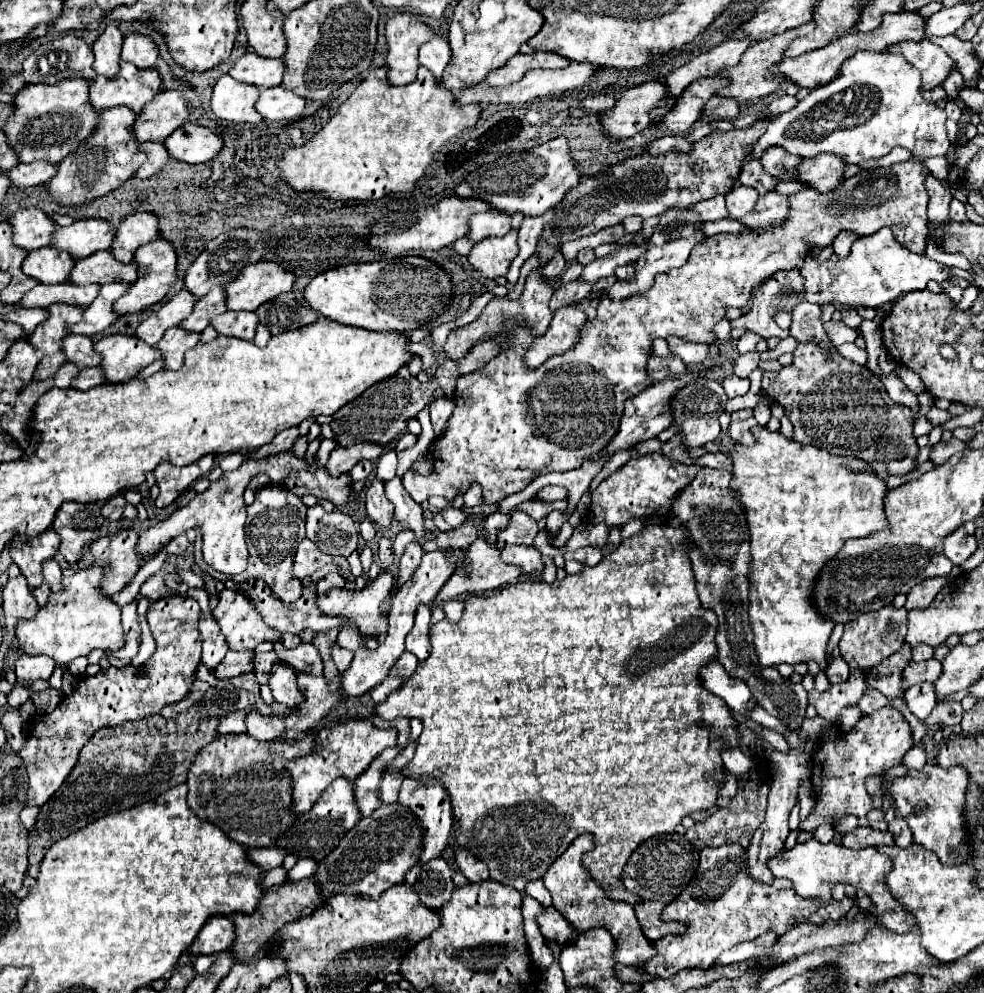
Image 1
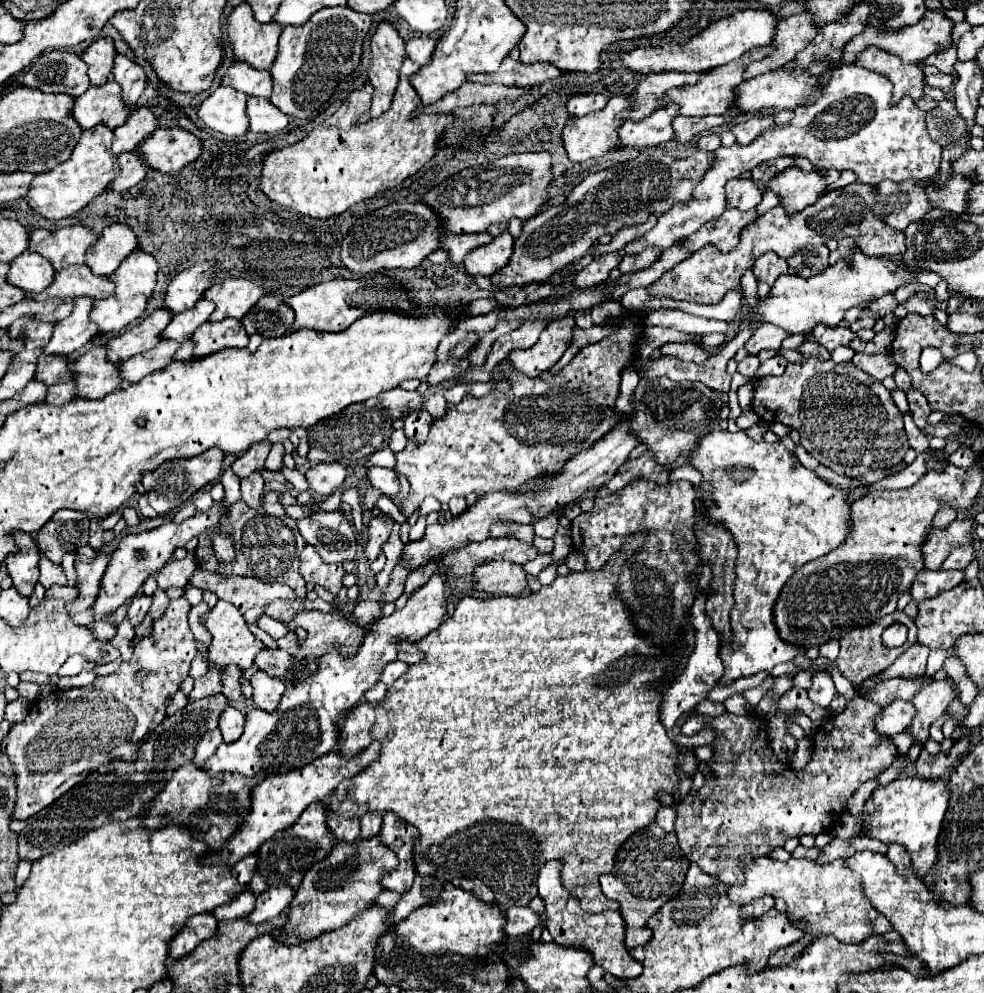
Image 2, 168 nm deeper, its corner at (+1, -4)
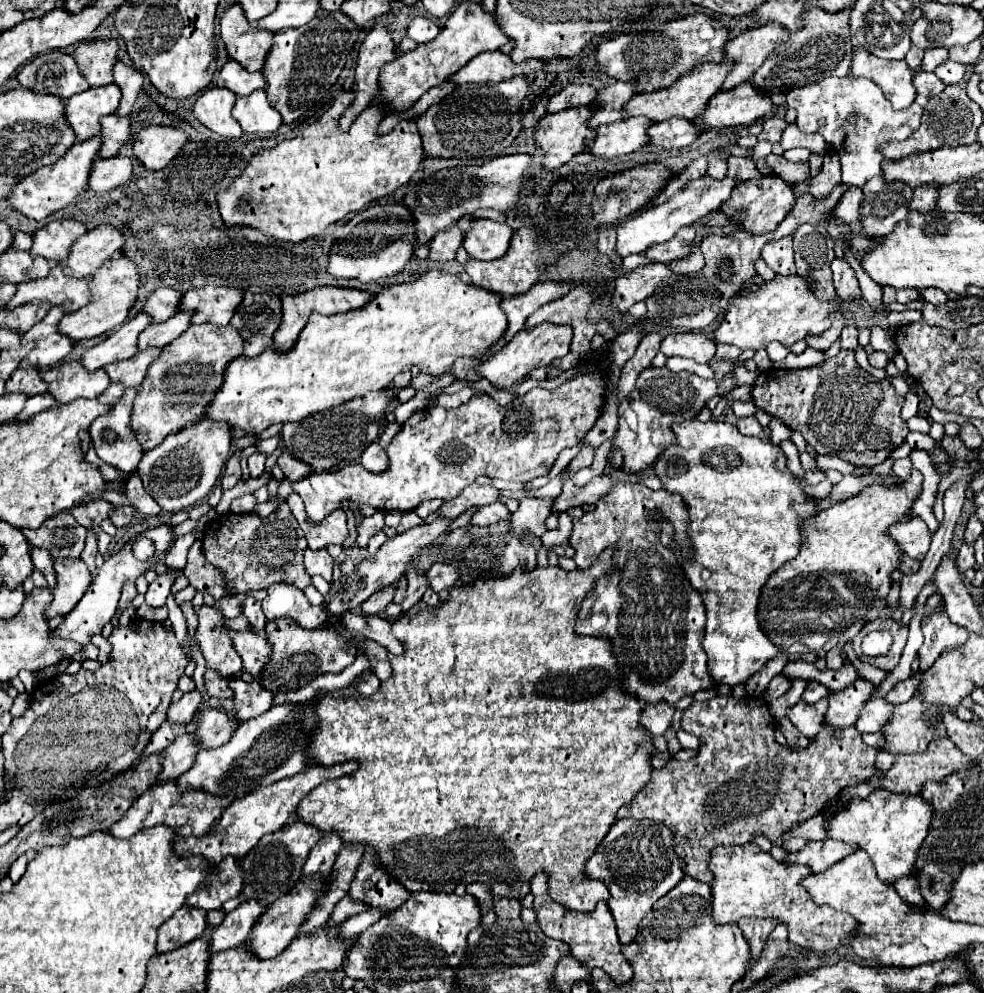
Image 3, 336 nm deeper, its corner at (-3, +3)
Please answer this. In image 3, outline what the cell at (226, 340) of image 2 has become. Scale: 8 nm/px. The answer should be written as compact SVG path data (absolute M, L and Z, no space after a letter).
M213 323L191 325L181 337L171 341L141 383L141 391L133 401L131 427L143 445L143 449L153 449L163 443L171 433L195 423L203 417L205 407L211 403L217 387L223 383L225 365L243 355L243 339L233 327L217 327Z

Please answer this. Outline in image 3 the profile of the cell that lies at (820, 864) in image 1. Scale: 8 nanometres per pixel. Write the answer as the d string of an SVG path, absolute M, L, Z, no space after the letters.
M753 841L739 847L715 847L711 851L709 869L715 873L713 891L713 919L715 923L737 923L745 917L775 917L789 929L789 941L797 947L813 949L815 953L835 951L855 929L857 921L851 915L817 905L801 887L801 881L811 875L809 867L795 863L781 863L771 853L761 851Z

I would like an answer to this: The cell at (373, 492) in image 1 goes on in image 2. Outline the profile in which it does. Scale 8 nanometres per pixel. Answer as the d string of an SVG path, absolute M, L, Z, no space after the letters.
M373 518L367 524L367 542L365 542L365 556L369 560L375 560L377 554L381 552L381 546L391 534L393 520L391 518Z

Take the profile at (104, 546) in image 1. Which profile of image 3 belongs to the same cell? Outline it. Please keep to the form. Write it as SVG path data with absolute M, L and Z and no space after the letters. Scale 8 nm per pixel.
M79 557L57 559L55 571L57 571L57 587L53 589L53 603L45 611L47 617L67 615L91 585L89 567L85 567L85 563L81 563Z

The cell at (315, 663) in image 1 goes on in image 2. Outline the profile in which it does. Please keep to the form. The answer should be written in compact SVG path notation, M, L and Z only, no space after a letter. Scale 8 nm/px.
M265 648L257 654L255 666L257 666L257 670L263 670L271 678L285 678L285 676L289 676L291 660L293 660L293 656L289 656L289 652L285 652L285 650Z

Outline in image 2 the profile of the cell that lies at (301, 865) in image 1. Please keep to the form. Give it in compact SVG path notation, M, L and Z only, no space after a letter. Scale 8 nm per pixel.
M285 884L273 886L273 890L265 890L261 896L257 896L253 912L247 914L247 922L261 924L279 916L281 912L287 910L289 902L293 900L293 894L295 892L291 890L291 886L285 886Z

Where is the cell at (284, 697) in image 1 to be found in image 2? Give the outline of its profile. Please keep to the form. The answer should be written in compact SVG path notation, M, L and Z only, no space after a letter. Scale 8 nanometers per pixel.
M255 672L251 678L251 686L253 686L255 708L265 712L275 712L281 700L281 694L285 692L285 684L279 678L269 678L267 674Z

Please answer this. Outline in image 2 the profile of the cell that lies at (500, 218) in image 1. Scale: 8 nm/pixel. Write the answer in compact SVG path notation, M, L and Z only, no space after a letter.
M487 232L447 235L440 239L440 247L449 254L449 262L453 266L461 266L465 254L485 242L491 242Z

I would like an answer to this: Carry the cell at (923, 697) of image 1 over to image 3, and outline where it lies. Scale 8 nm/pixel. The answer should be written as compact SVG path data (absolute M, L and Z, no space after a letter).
M873 697L863 707L855 725L861 733L881 731L885 727L885 723L889 723L889 719L893 719L893 709L895 709L895 705L889 703L885 697Z

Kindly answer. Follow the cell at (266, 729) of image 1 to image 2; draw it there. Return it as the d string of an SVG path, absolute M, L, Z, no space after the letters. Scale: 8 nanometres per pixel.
M227 706L221 716L219 716L219 730L221 730L221 736L223 736L223 742L235 742L239 736L241 736L241 730L243 730L243 720L245 716L235 710L233 706Z

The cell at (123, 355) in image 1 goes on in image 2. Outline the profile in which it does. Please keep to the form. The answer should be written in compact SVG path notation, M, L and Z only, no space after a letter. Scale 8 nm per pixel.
M105 346L91 348L71 362L69 370L73 372L75 380L75 398L101 400L121 384L117 366L105 360Z

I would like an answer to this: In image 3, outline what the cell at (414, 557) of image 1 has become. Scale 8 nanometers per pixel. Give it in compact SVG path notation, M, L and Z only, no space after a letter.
M391 585L389 587L391 589L391 593L389 591L379 591L379 593L375 593L375 595L371 595L363 605L361 605L361 609L363 609L363 613L369 613L369 615L379 615L391 601L393 601L393 591L395 591L395 585Z

